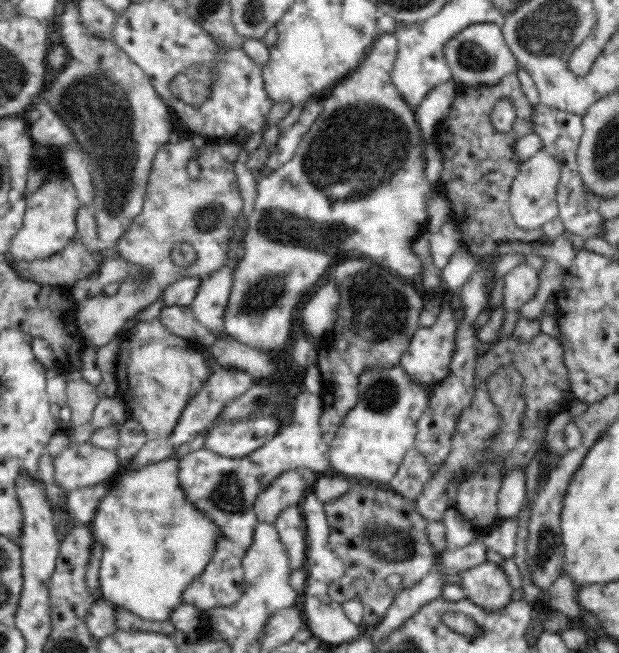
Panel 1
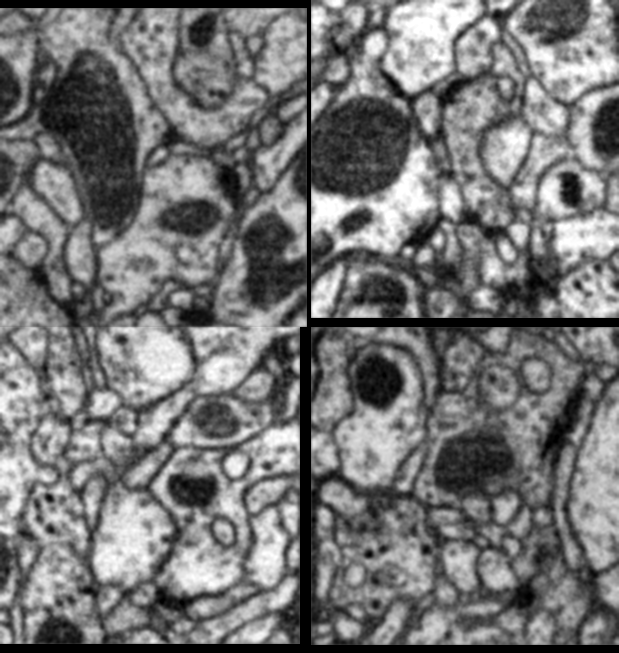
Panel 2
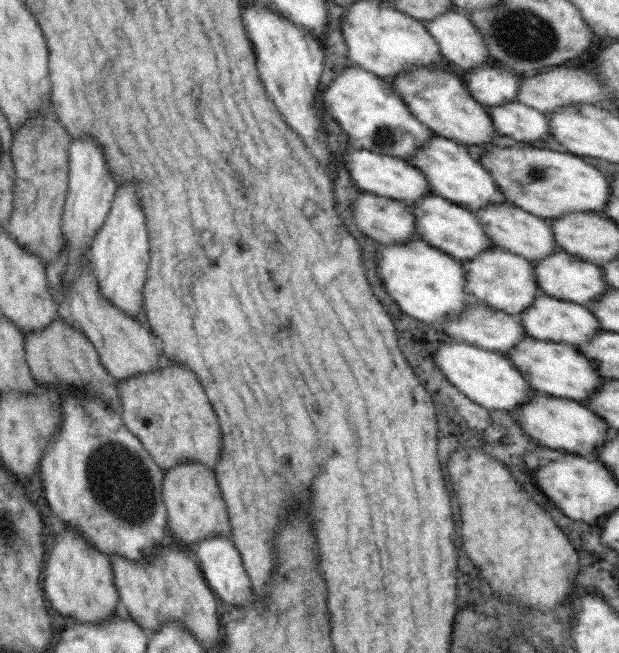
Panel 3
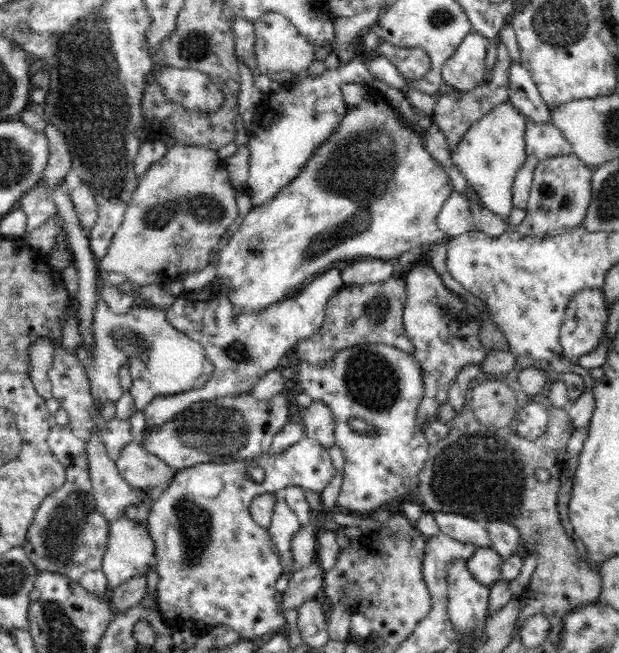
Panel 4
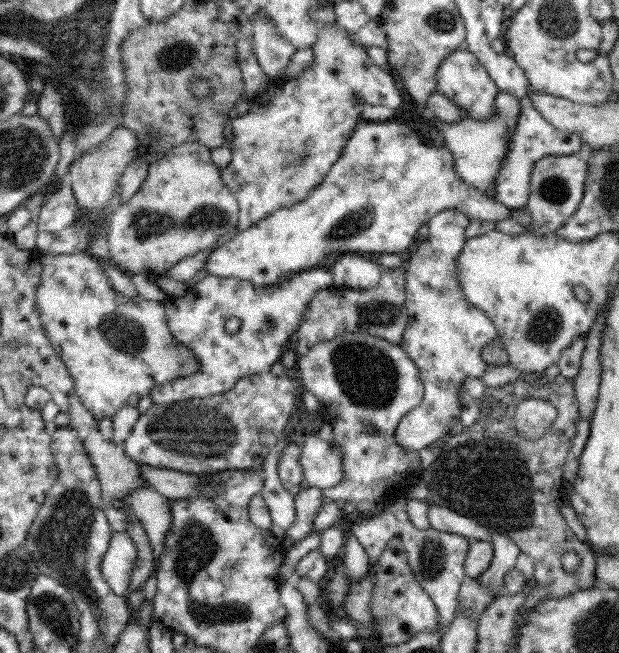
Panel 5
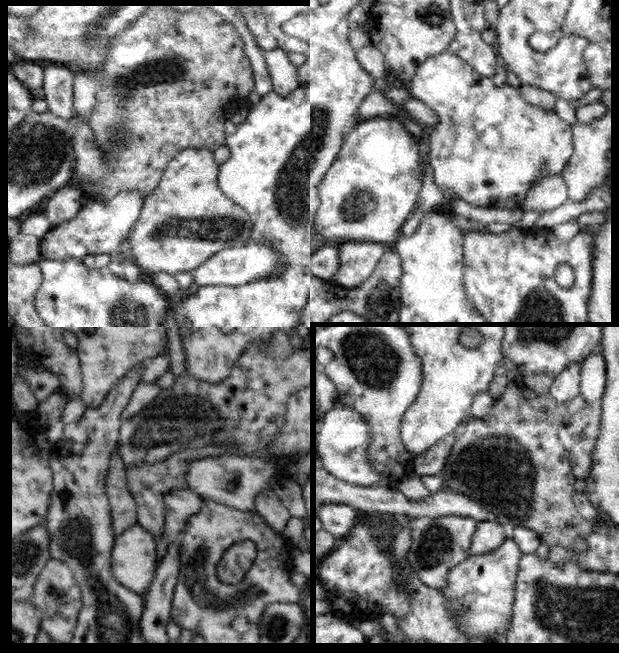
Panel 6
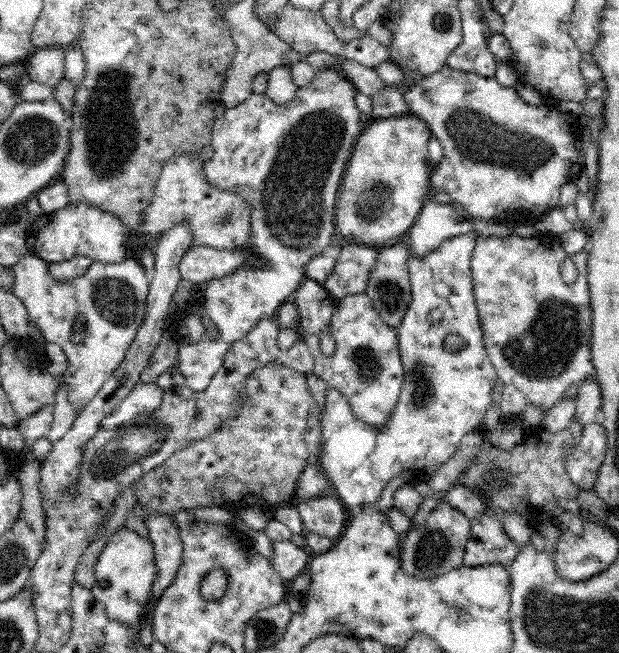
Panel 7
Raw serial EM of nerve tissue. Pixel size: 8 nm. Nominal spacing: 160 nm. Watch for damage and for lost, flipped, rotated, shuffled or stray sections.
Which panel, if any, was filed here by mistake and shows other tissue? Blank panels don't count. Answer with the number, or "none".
3

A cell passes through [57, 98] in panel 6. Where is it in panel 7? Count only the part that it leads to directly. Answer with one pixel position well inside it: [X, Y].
[46, 66]

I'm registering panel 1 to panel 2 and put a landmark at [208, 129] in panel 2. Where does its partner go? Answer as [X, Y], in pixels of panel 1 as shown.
[211, 121]

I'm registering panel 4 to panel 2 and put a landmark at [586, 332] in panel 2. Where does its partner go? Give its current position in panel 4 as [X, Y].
[585, 341]

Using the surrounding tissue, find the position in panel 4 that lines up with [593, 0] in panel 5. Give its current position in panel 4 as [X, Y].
[593, 0]

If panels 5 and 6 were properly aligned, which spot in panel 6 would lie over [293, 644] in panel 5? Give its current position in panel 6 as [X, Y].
[305, 633]

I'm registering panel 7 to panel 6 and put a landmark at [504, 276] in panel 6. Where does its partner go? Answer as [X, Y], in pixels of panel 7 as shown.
[513, 281]

